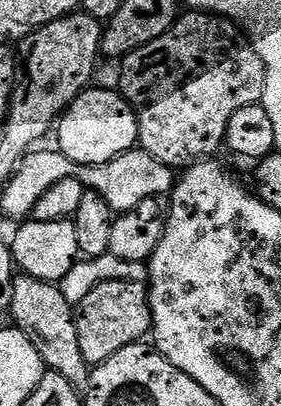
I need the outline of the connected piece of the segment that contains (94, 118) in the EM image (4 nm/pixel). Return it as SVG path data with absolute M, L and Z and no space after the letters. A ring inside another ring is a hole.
M90 86L79 95L71 103L68 108L61 114L61 119L55 125L55 136L57 132L56 147L59 151L66 155L71 162L96 165L110 163L113 159L119 158L123 153L129 152L138 147L139 126L137 125L137 113L134 112L132 106L126 102L120 91L109 88L96 88Z

